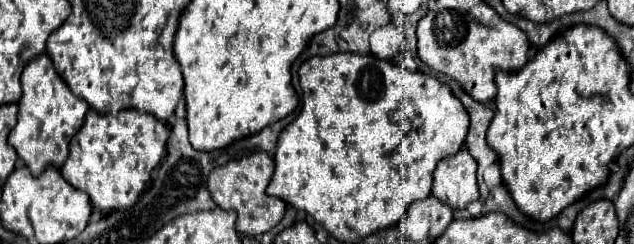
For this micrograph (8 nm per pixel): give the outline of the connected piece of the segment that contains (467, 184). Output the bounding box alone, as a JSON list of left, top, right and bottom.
[431,148,479,208]

